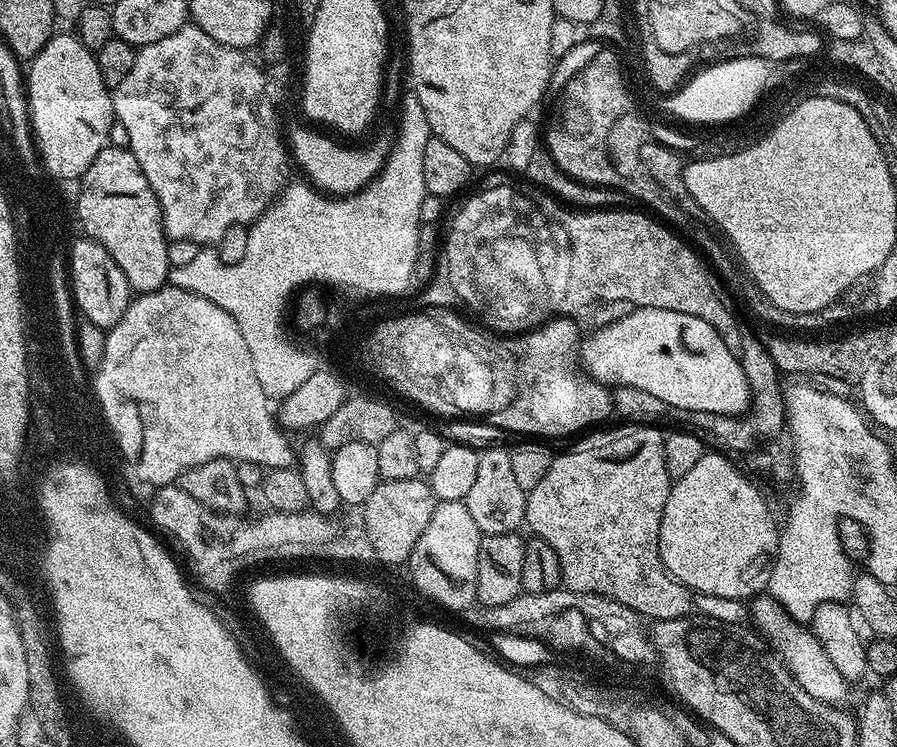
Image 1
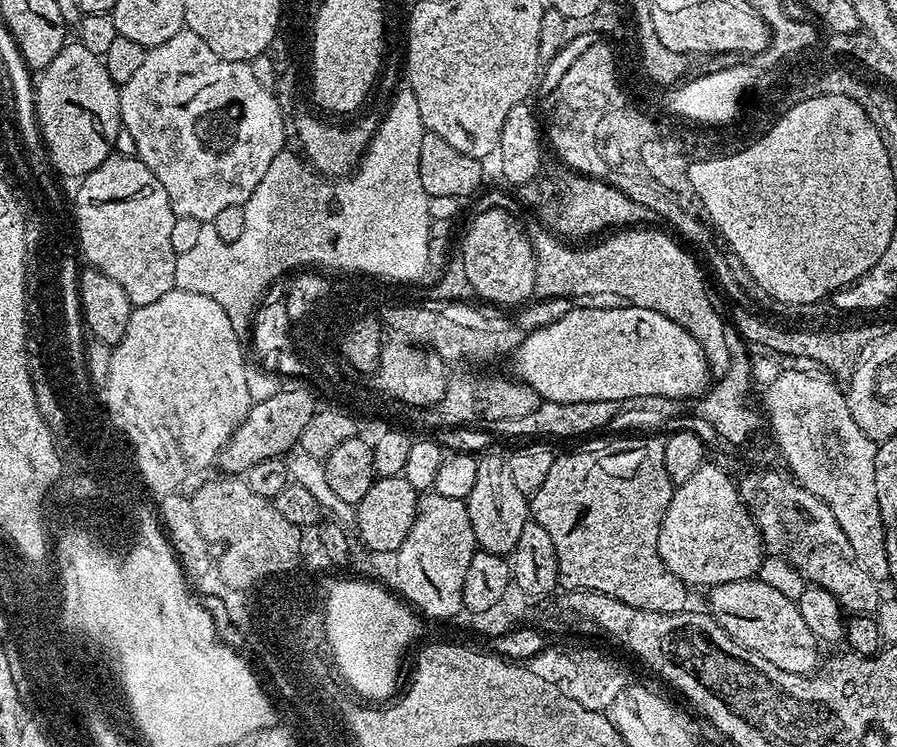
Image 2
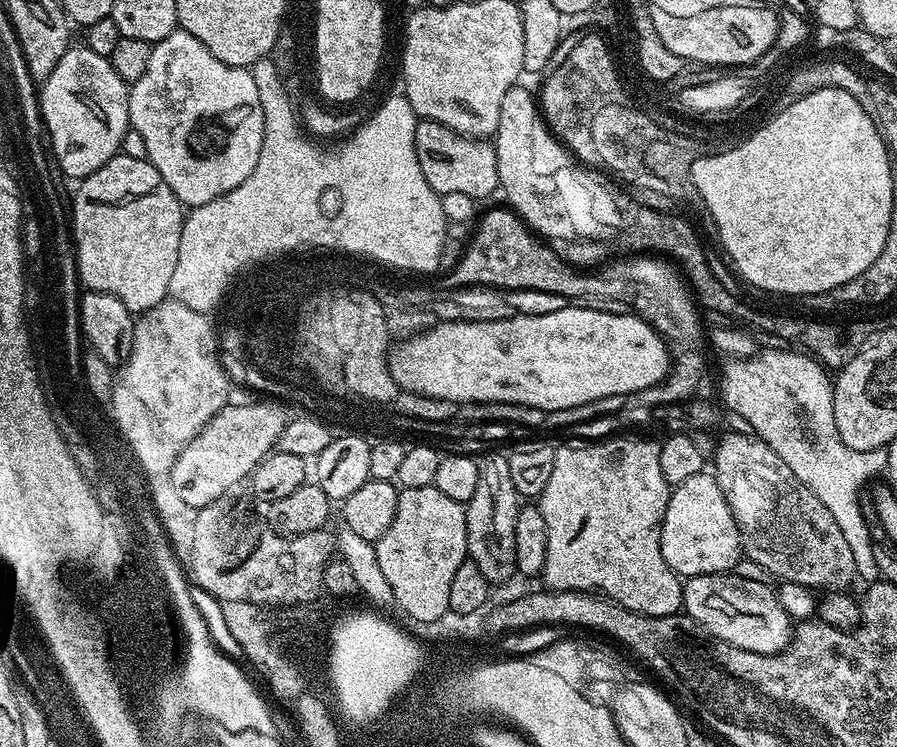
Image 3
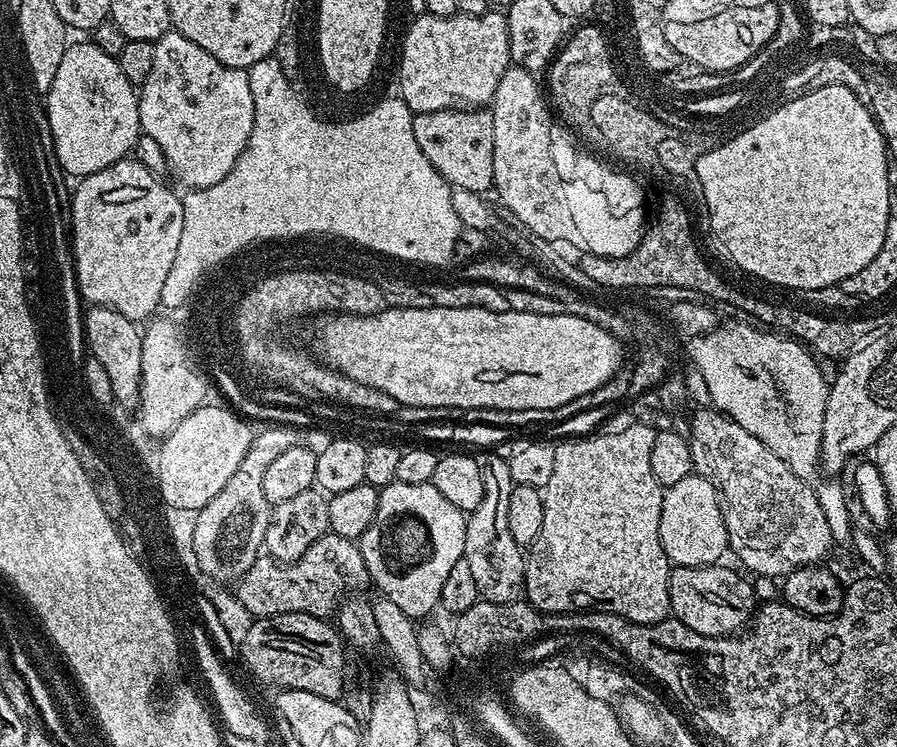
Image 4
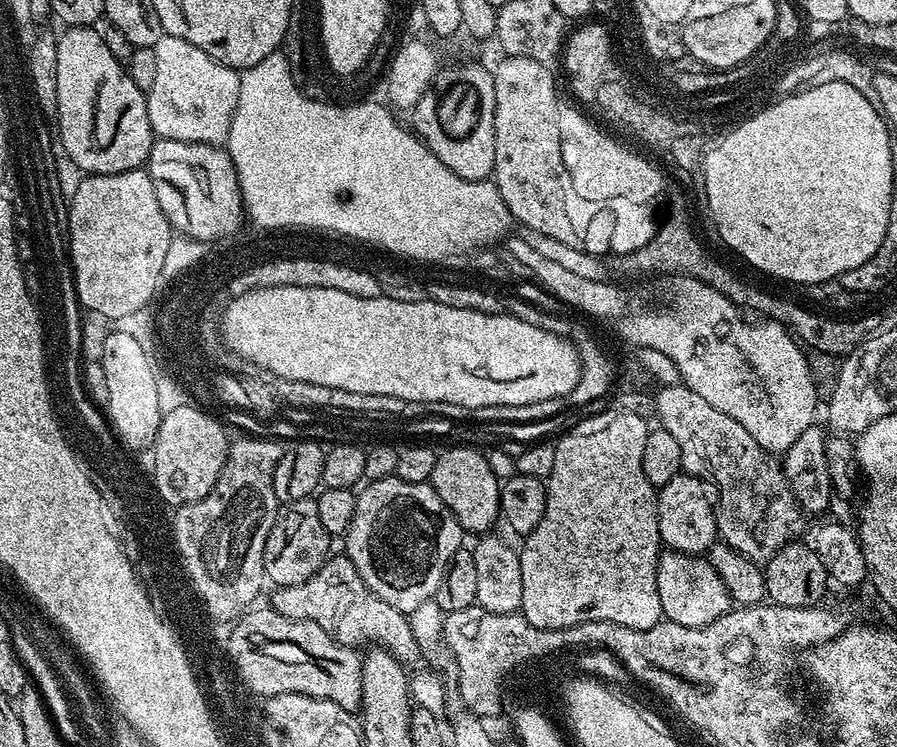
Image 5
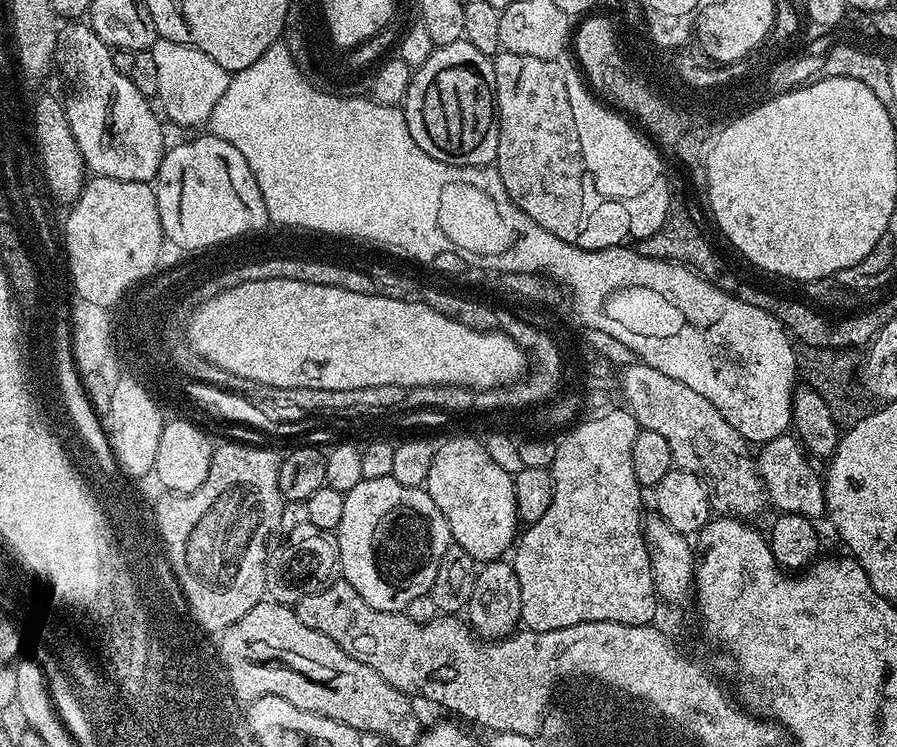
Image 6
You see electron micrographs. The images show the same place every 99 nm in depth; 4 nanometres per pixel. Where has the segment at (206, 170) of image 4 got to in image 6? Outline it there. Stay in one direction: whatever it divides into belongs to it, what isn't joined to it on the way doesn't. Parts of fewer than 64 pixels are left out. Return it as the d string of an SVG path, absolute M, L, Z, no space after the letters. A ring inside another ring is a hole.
M157 39L151 51L158 66L157 97L162 112L164 107L163 115L168 115L174 123L184 128L192 128L195 124L207 125L214 106L218 106L218 98L226 94L230 73L218 66L210 54L202 54L202 50L189 44Z

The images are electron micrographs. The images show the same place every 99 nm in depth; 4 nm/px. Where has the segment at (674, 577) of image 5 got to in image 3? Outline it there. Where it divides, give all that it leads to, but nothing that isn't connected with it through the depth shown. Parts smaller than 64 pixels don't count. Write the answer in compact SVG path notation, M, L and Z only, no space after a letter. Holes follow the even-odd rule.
M719 572L687 577L683 586L683 611L714 638L738 646L738 650L767 656L783 652L792 643L794 620L788 617L783 602L772 593L771 583L750 582L750 578L732 572Z

